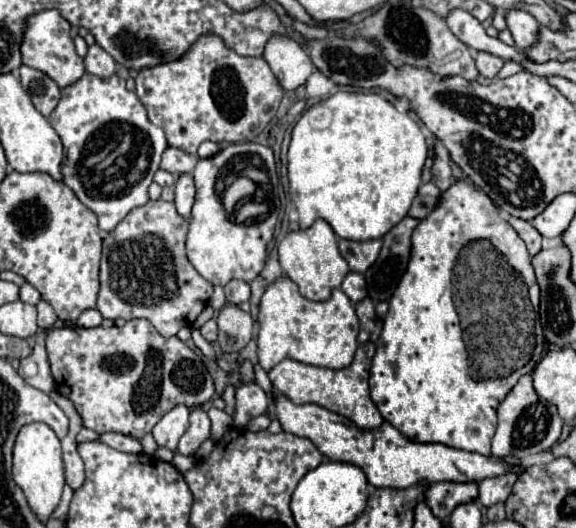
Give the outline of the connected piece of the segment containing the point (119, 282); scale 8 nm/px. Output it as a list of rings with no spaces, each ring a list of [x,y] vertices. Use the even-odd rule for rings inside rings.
[[[159,199],[133,209],[103,239],[99,313],[105,319],[143,317],[151,321],[163,337],[173,337],[181,327],[193,325],[211,299],[213,285],[205,281],[187,259],[187,231],[189,223],[175,211],[175,203]]]

